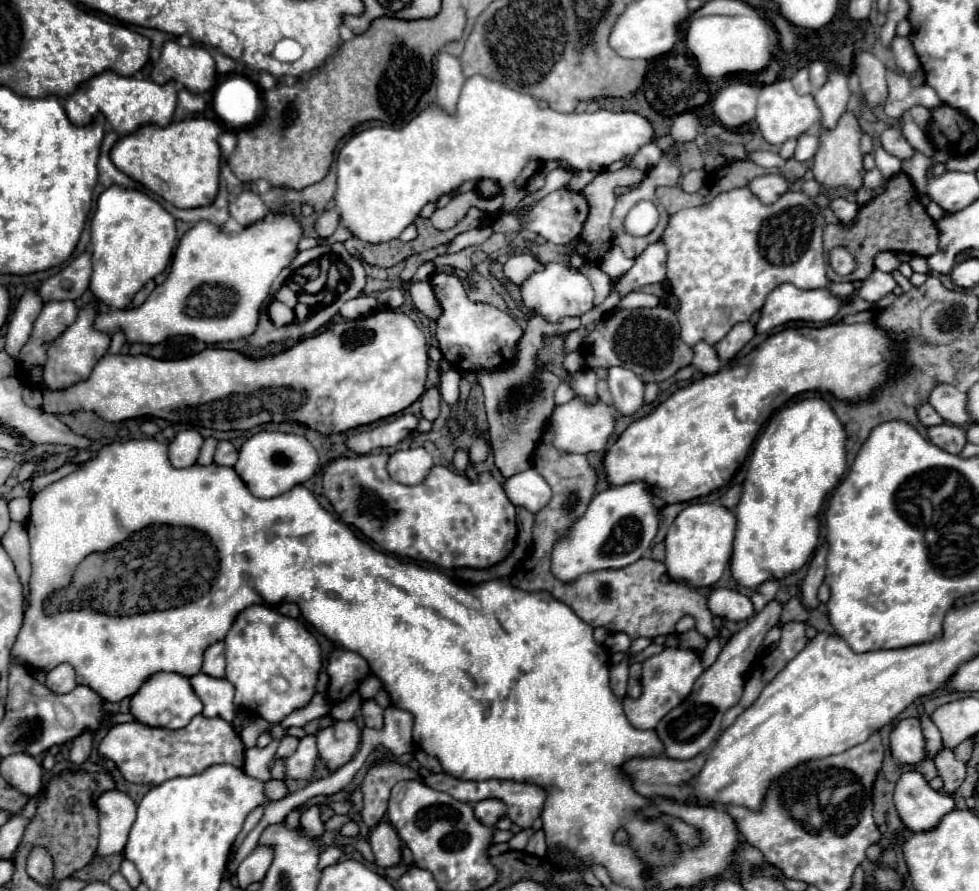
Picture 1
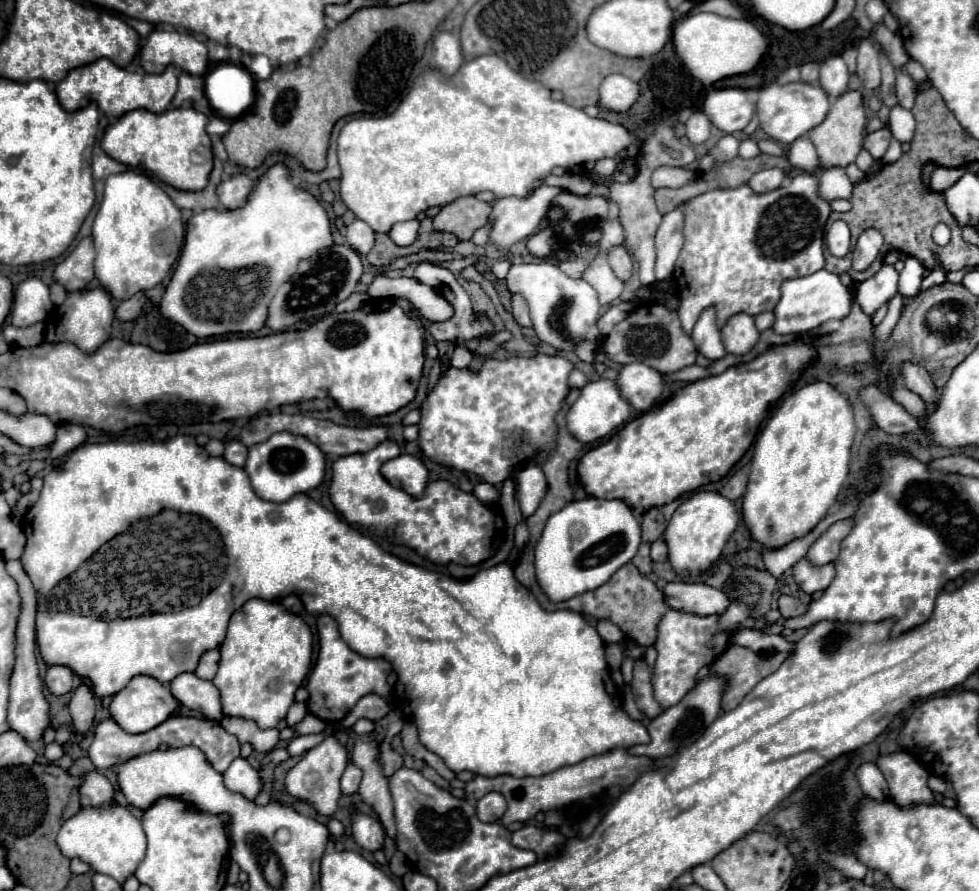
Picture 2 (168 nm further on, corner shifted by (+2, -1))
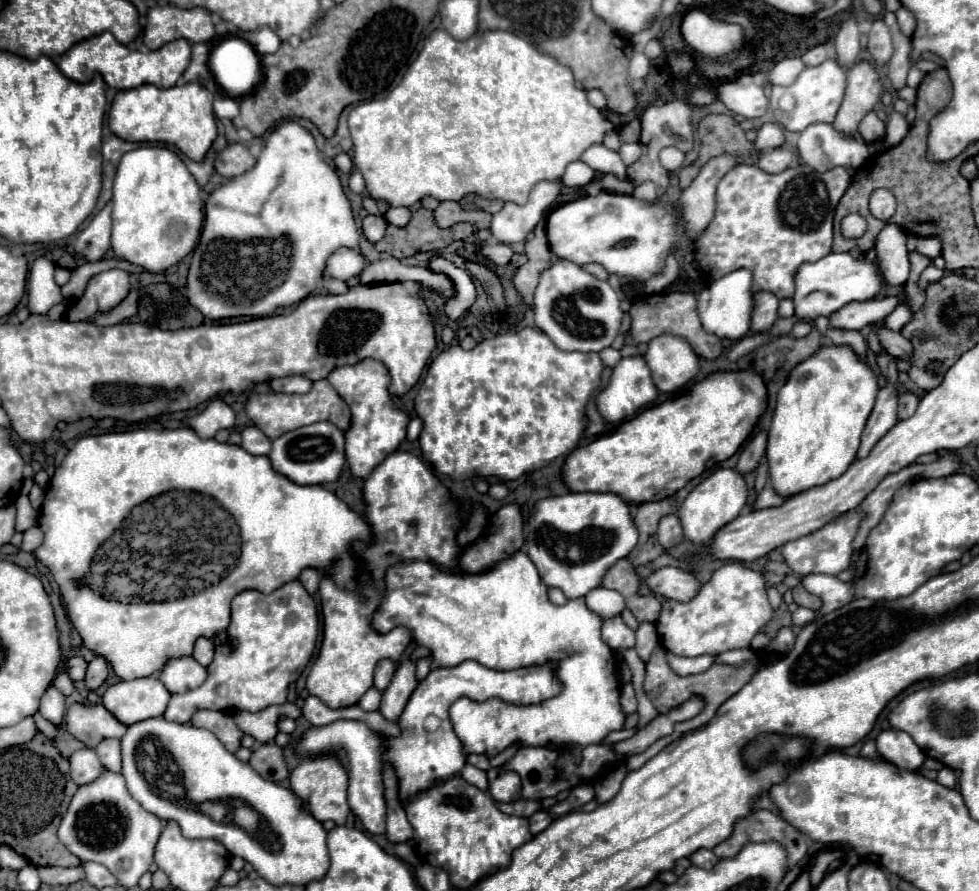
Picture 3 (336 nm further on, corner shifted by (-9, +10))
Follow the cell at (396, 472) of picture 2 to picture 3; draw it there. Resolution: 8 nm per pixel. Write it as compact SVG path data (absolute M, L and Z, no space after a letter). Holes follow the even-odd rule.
M395 451L389 455L367 479L363 485L363 497L367 501L367 521L373 529L375 541L371 547L365 547L363 543L355 543L353 549L361 557L361 575L359 575L359 587L357 591L343 591L339 589L329 577L321 579L319 593L321 593L321 613L323 613L323 643L321 643L321 653L317 661L313 663L309 675L307 675L307 689L311 695L319 697L327 707L331 709L341 709L341 707L351 707L357 705L359 699L373 687L373 671L381 659L391 659L393 663L399 663L407 645L411 643L411 635L407 629L397 627L389 631L387 635L379 635L371 627L371 615L375 613L381 597L383 597L383 575L385 569L403 559L403 561L431 561L437 565L447 565L453 567L457 565L457 555L461 555L461 549L455 543L459 519L455 509L443 509L443 485L435 477L433 469L429 463L425 463L421 457L409 451Z

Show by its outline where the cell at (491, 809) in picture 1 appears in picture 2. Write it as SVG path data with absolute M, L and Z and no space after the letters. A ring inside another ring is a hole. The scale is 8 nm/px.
M490 792L478 800L476 812L482 822L500 822L502 814L506 812L506 798L502 798L498 792Z

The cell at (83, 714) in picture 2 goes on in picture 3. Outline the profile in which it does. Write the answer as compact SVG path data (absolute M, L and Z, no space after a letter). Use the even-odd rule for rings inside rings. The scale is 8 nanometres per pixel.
M95 657L95 659L89 663L89 667L87 667L87 675L85 675L85 687L87 687L89 691L99 689L99 687L105 683L107 675L109 675L107 661L105 661L103 657Z

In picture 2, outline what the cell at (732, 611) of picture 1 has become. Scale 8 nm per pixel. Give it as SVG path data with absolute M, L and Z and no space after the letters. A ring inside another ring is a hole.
M668 582L662 588L662 594L668 608L698 616L718 614L730 604L724 590L712 588L704 582Z

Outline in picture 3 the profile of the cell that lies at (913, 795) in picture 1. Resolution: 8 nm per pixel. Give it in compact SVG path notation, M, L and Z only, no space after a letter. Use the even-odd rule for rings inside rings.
M881 731L881 735L877 737L877 751L885 761L907 771L919 771L925 763L923 751L905 731Z

